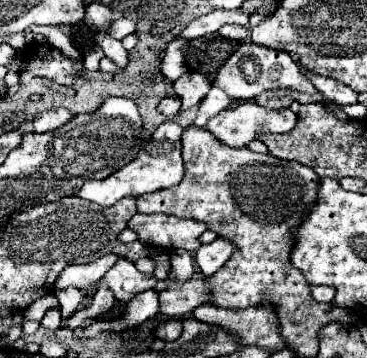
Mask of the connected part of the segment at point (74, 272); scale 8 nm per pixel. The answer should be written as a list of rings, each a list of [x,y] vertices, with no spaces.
[[[105,255],[89,265],[69,265],[61,271],[61,275],[55,281],[55,289],[65,289],[69,285],[77,287],[77,289],[87,289],[91,283],[99,281],[117,261],[121,259],[121,255]]]

